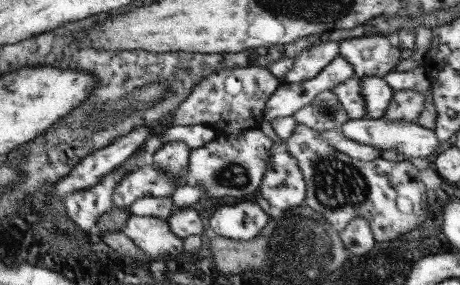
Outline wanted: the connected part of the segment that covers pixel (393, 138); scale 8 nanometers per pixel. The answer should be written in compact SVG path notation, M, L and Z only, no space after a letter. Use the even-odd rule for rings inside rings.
M367 117L361 119L347 118L344 123L339 124L339 129L337 130L343 137L347 137L347 139L365 145L369 144L379 151L393 148L407 158L428 158L434 155L437 147L439 147L439 140L437 140L435 132L417 125L416 122L401 123L401 121L385 121L383 117L379 119L369 119Z

